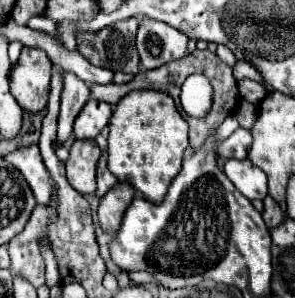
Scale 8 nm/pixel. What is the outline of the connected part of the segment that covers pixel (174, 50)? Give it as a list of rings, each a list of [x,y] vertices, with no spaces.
[[[151,17],[139,19],[137,51],[145,69],[155,69],[183,57],[187,53],[187,41],[187,35],[163,21],[153,21]]]

